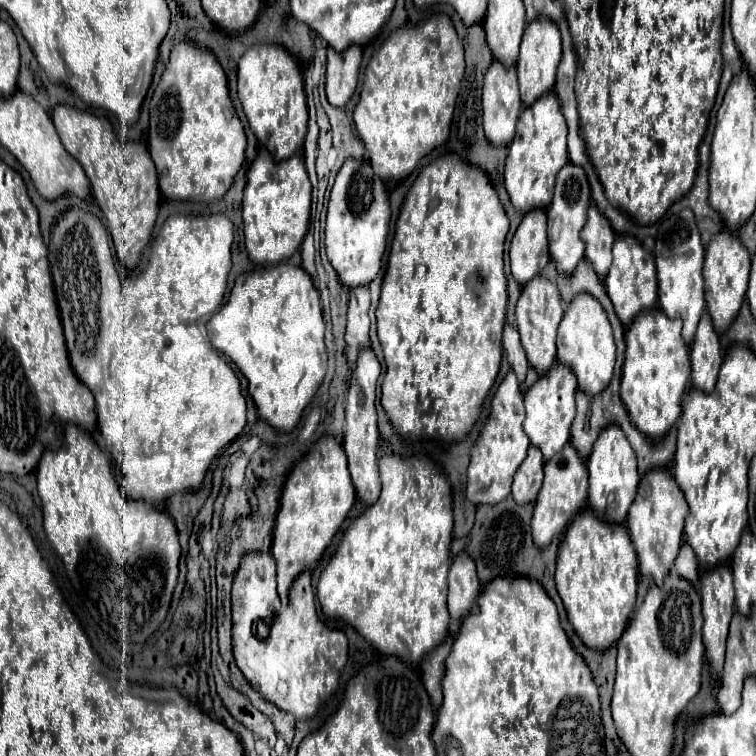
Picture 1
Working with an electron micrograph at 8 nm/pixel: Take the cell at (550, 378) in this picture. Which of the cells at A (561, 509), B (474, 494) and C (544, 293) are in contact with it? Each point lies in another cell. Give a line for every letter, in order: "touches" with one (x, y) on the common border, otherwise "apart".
A: touches (557, 452)
B: touches (524, 419)
C: touches (549, 368)

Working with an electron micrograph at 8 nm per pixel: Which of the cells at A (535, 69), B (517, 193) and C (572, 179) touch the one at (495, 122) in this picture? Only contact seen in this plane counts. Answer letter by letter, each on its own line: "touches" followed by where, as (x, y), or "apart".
A: touches (518, 85)
B: touches (515, 126)
C: apart

